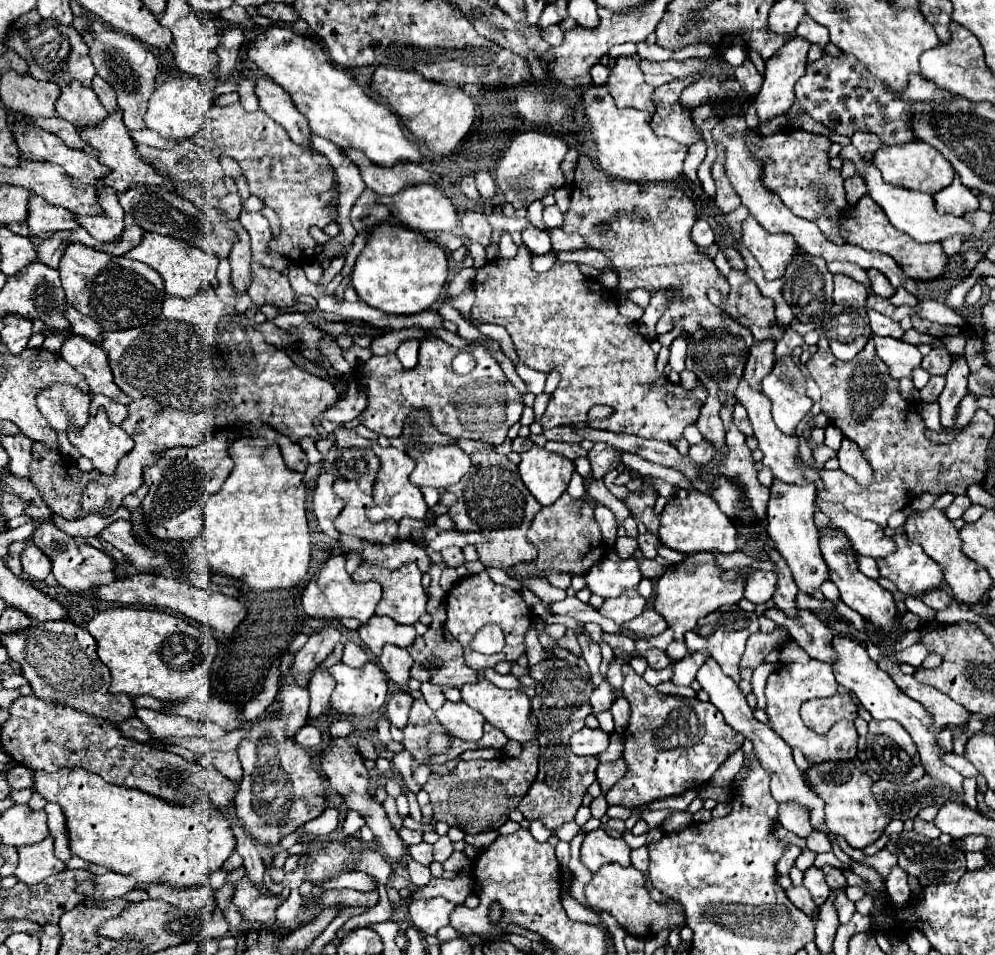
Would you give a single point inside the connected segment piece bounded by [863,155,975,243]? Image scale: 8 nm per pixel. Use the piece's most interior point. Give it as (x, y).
(914, 213)

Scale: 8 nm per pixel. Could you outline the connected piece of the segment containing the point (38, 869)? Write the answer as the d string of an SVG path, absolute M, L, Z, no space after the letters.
M53 837L35 845L19 847L19 865L15 871L19 881L33 885L53 873L59 873L61 869L65 869L65 863L53 855Z

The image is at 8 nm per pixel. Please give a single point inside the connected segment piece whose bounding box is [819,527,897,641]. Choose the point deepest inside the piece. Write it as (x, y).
(864, 595)

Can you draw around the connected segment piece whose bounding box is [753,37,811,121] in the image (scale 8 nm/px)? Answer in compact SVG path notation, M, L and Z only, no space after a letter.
M793 37L769 61L765 61L765 83L763 83L757 99L753 101L753 107L755 107L757 117L761 121L777 117L777 115L785 115L789 111L789 107L795 103L793 87L799 81L799 77L805 75L805 63L807 63L809 47L811 47L811 43L807 39Z

